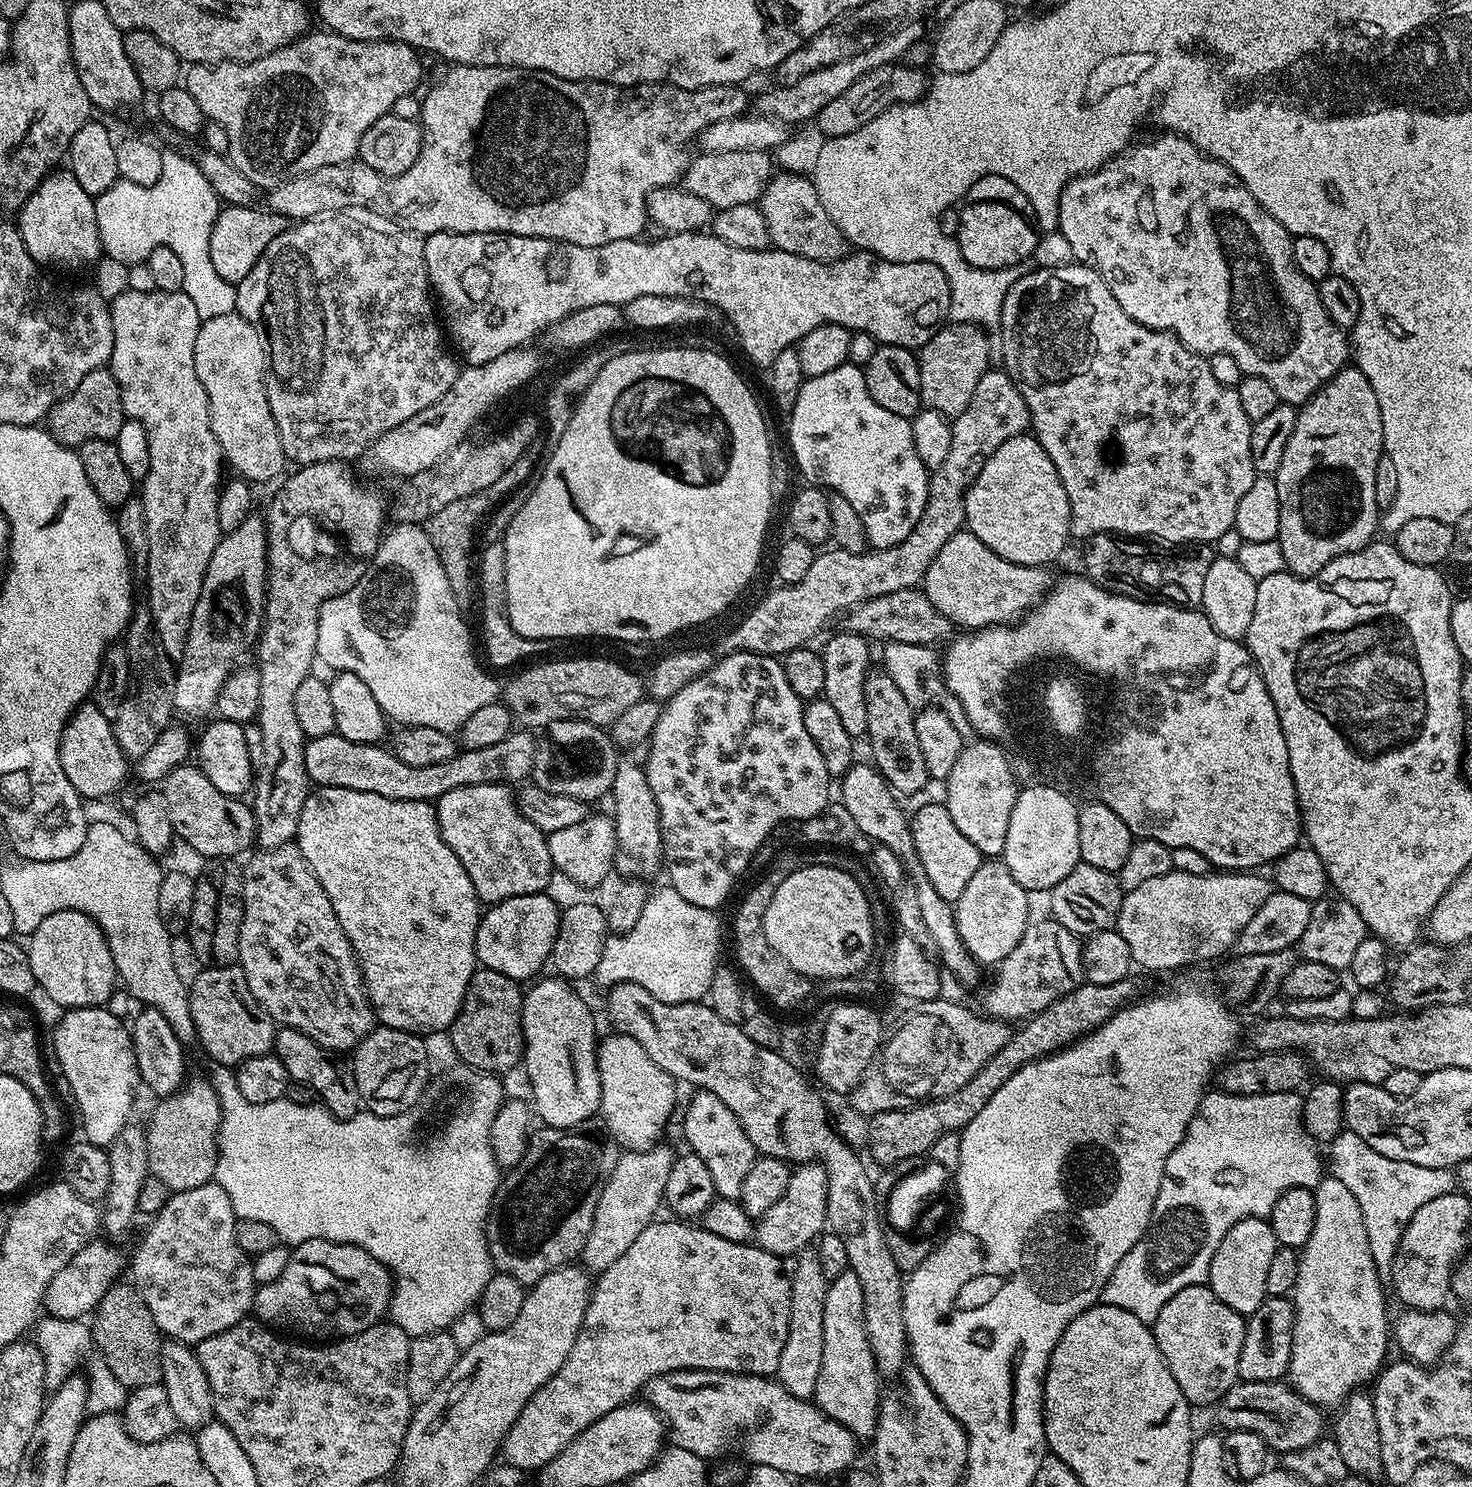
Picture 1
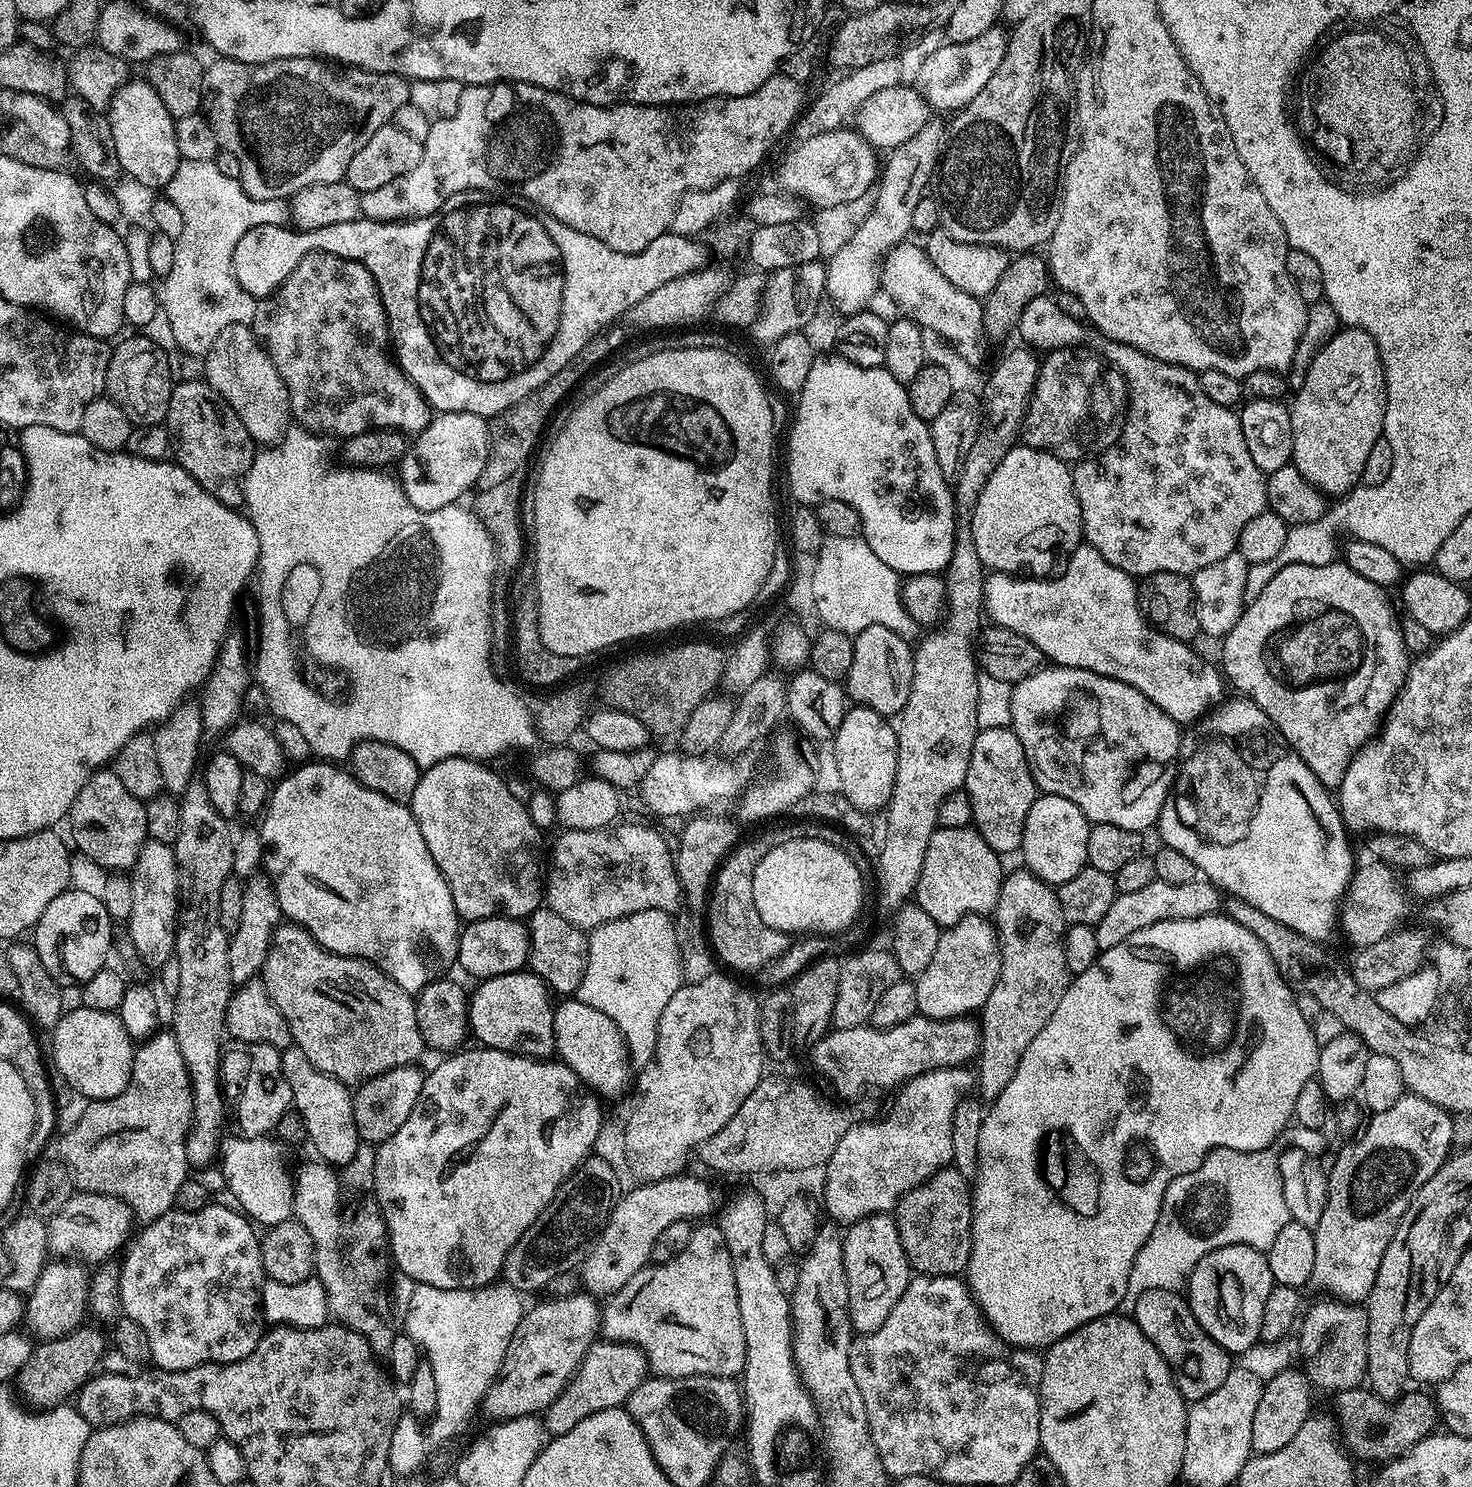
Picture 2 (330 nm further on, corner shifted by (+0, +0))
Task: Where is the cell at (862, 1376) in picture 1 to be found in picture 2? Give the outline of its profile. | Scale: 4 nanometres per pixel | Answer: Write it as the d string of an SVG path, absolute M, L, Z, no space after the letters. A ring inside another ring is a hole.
M881 1214L878 1216L867 1216L861 1220L847 1225L843 1233L844 1238L844 1273L848 1283L848 1313L853 1329L863 1334L878 1330L882 1322L894 1310L894 1302L902 1298L910 1279L910 1265L906 1258L906 1250L902 1250L902 1238L898 1238L898 1226L891 1215Z

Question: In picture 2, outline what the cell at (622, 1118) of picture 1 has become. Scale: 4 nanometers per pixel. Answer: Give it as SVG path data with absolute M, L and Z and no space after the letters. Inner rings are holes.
M564 998L555 1005L554 1038L559 1059L573 1068L583 1084L601 1097L616 1096L628 1084L628 1046L618 1026L602 1010L586 1006L575 998Z

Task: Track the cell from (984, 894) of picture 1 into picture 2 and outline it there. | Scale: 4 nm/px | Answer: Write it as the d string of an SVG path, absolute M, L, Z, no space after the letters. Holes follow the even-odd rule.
M967 916L953 928L943 929L938 938L938 951L935 952L934 959L930 961L930 966L926 966L924 973L914 980L918 990L919 1015L929 1016L931 1020L955 1020L979 1013L998 982L1001 963L1000 937L995 923L988 916Z

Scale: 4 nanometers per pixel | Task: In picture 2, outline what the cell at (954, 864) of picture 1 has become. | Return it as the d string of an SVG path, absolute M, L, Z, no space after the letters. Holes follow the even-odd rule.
M969 826L966 828L942 828L937 827L936 833L930 838L930 846L926 846L926 858L922 862L922 874L918 878L918 886L914 893L915 903L920 905L922 910L926 910L926 914L930 914L930 918L934 918L934 922L938 922L941 929L953 928L962 918L967 916L988 916L989 914L995 913L996 903L998 902L998 894L1002 890L1002 882L1006 875L1006 868L1000 865L1002 860L1001 853L995 852L990 846L986 846L986 842L981 838L979 832L976 831L975 827Z

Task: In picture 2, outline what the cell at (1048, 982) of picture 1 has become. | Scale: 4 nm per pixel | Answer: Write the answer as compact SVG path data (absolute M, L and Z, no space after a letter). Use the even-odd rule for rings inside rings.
M919 1014L893 1028L873 1028L868 1024L832 1028L810 1048L813 1066L840 1096L864 1096L867 1092L895 1089L924 1072L967 1065L967 1060L977 1059L979 1051L980 1026L975 1019L931 1020Z

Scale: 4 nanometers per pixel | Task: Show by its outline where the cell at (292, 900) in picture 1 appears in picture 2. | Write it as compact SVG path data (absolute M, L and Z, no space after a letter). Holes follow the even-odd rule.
M293 922L277 924L272 932L272 941L268 947L266 962L262 969L262 979L274 1006L278 1006L278 1010L282 1010L282 1018L286 1018L286 1026L290 1026L292 1044L300 1048L302 1054L306 1054L306 1058L310 1058L310 1062L314 1062L314 1066L318 1066L318 1070L330 1074L335 1080L341 1080L346 1085L359 1086L370 1078L381 1076L383 1072L389 1072L392 1068L401 1068L404 1064L416 1064L419 1061L419 1056L426 1052L424 1039L418 1030L418 1014L413 993L402 990L402 986L398 986L398 982L391 980L375 964L369 964L368 961L355 956L339 956L337 952L328 952L301 924Z

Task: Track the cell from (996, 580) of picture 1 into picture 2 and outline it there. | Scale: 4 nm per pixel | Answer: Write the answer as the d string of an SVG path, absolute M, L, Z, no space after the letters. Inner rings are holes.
M1086 542L1080 543L1073 550L1072 557L1068 559L1067 568L1051 578L1021 578L1007 572L992 572L984 581L984 603L982 608L986 613L987 619L988 616L992 619L989 621L993 625L1005 628L1006 630L1014 630L1014 634L1022 634L1022 638L1034 642L1036 649L1044 655L1045 661L1051 662L1052 664L1061 664L1062 666L1074 666L1082 670L1090 670L1094 674L1109 676L1118 682L1126 682L1130 686L1134 686L1136 690L1142 690L1142 694L1146 694L1146 698L1150 698L1150 702L1154 702L1154 706L1158 706L1158 710L1165 712L1169 718L1181 726L1187 726L1191 720L1198 719L1200 715L1203 717L1209 709L1219 705L1225 699L1226 693L1224 693L1224 688L1226 689L1226 680L1222 675L1221 669L1215 663L1213 663L1214 665L1207 664L1192 649L1193 645L1191 643L1183 640L1175 640L1167 636L1166 633L1159 632L1157 628L1153 628L1148 623L1148 618L1144 615L1144 611L1140 609L1140 593L1138 591L1137 581L1133 577L1125 574L1122 570L1118 570L1118 566L1110 566L1110 562L1106 562L1106 558L1102 558L1102 554L1098 554L1098 550L1094 550Z

